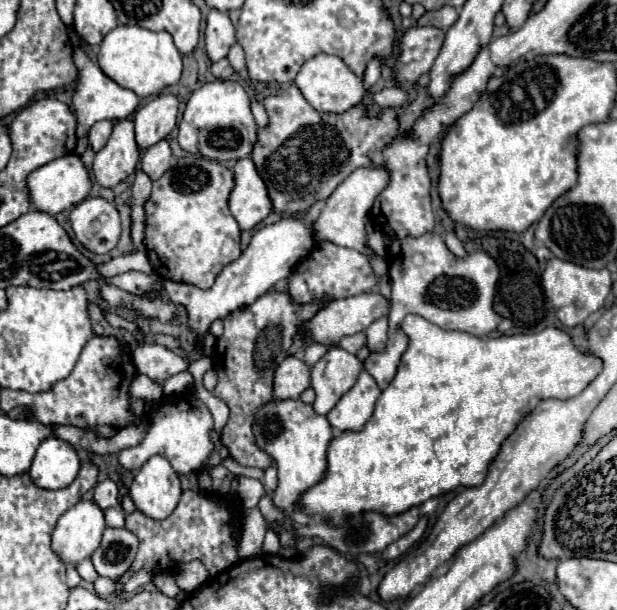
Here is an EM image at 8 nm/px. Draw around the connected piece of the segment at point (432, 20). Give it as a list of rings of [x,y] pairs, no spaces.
[[[444,6],[438,10],[430,10],[422,18],[418,18],[418,26],[436,26],[440,30],[448,30],[456,20],[458,20],[458,10],[452,6]]]

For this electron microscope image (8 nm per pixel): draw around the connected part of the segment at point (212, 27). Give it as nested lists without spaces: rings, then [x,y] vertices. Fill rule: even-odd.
[[[210,10],[206,18],[204,40],[206,40],[206,54],[212,62],[226,58],[230,46],[236,42],[236,30],[226,12]]]

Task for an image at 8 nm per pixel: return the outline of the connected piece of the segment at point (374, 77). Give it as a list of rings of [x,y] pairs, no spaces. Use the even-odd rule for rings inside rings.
[[[373,58],[364,72],[364,87],[367,91],[376,84],[381,76],[381,62],[377,58]]]

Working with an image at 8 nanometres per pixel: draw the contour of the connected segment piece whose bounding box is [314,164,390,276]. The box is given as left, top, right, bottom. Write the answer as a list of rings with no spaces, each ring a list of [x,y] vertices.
[[[372,164],[372,166],[366,166],[366,168],[356,168],[332,192],[332,196],[326,202],[326,208],[322,210],[322,214],[314,222],[318,240],[332,240],[334,244],[340,244],[340,246],[346,246],[346,248],[356,248],[356,250],[368,254],[372,258],[372,268],[378,276],[386,274],[386,262],[384,262],[384,258],[380,258],[378,254],[374,254],[366,246],[366,222],[368,222],[368,214],[370,214],[370,208],[372,208],[376,196],[388,186],[388,182],[390,182],[390,172],[386,170],[384,164]]]

